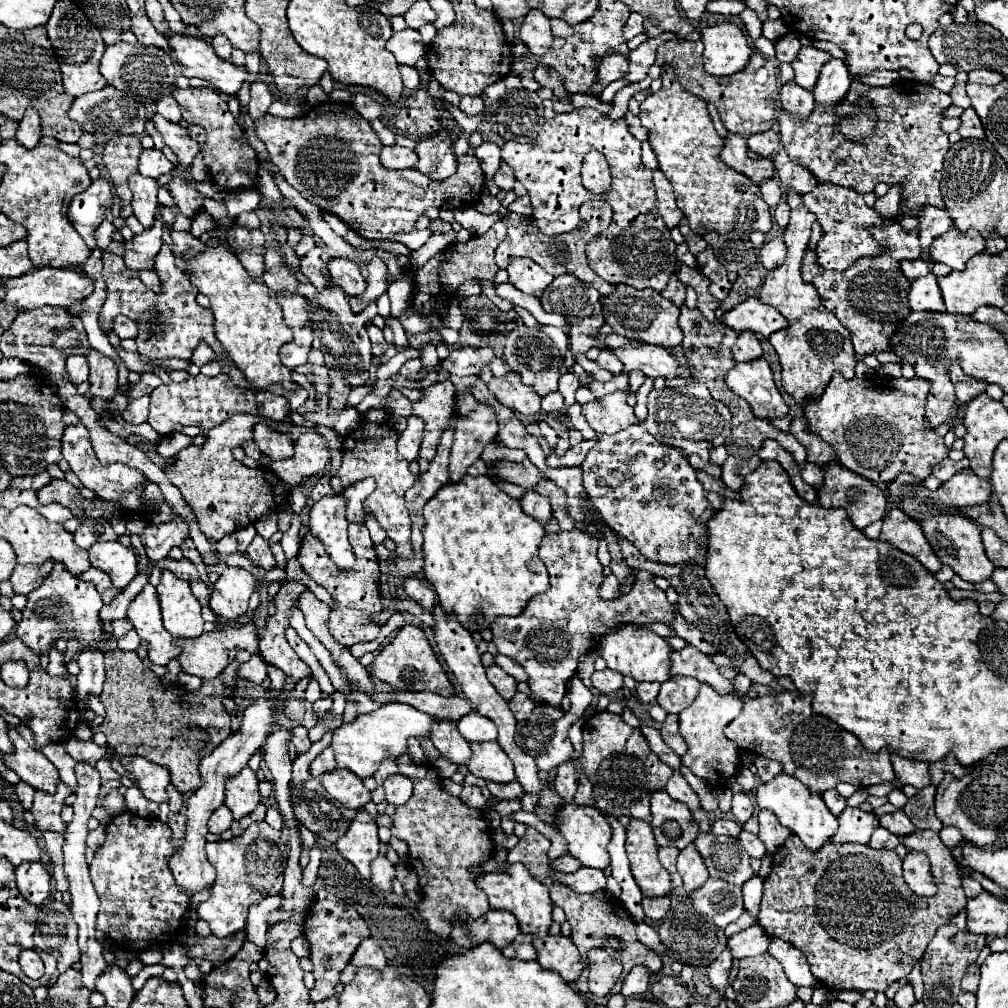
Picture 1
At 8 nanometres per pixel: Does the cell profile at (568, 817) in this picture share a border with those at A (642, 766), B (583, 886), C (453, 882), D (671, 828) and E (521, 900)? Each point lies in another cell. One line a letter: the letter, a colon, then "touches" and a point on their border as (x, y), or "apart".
A: touches (599, 810)
B: touches (592, 867)
C: apart
D: apart
E: apart

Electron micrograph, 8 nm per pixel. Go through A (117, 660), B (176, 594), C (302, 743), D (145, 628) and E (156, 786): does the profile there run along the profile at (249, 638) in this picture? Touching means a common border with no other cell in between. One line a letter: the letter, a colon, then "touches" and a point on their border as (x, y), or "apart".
A: touches (212, 678)
B: touches (188, 638)
C: apart
D: touches (178, 646)
E: apart

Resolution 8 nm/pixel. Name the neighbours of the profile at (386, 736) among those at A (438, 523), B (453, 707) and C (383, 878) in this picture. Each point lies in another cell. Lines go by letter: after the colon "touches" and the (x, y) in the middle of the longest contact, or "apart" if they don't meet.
A: apart
B: touches (414, 708)
C: apart

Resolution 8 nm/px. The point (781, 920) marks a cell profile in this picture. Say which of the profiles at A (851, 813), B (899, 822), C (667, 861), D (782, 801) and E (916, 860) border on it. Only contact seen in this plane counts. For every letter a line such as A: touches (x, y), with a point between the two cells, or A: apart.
A: touches (850, 842)
B: touches (909, 835)
C: apart
D: touches (806, 846)
E: touches (931, 873)

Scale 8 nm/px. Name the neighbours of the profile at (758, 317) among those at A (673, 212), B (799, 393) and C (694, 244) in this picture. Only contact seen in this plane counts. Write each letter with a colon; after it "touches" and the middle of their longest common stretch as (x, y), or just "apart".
A: apart
B: touches (778, 312)
C: apart

